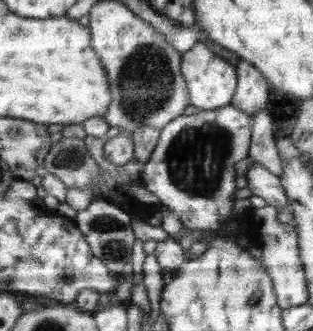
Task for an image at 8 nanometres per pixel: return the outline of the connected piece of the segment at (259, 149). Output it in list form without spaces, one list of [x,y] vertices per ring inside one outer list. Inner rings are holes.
[[[266,107],[258,109],[253,116],[254,125],[251,128],[251,144],[248,155],[276,176],[280,176],[283,162],[278,154],[276,143],[274,143],[276,130],[274,120]]]

